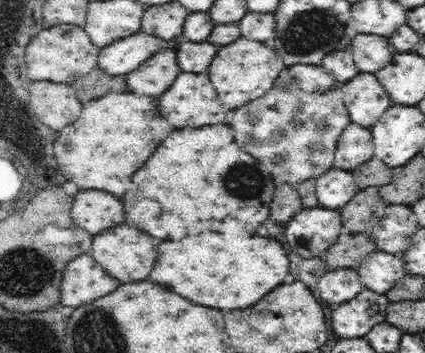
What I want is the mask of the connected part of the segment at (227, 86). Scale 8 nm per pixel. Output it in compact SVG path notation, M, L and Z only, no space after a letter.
M239 38L233 44L223 46L215 60L209 66L211 82L217 90L217 98L221 98L221 104L227 108L243 106L245 102L251 102L267 94L279 73L285 68L284 61L277 56L274 48L269 48L270 43L252 41L248 38Z

